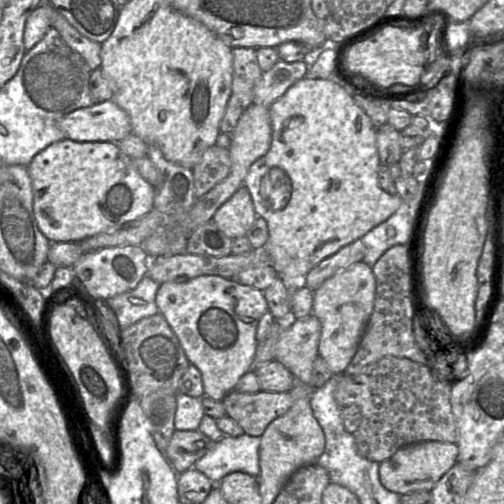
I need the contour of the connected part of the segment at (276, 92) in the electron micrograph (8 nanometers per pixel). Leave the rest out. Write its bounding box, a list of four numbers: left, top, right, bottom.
[253,60,308,107]

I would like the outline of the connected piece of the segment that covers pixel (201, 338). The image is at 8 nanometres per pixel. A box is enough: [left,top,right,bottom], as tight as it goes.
[156,275,269,401]

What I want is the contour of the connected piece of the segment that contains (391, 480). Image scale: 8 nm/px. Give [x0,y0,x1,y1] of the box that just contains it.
[379,441,458,495]

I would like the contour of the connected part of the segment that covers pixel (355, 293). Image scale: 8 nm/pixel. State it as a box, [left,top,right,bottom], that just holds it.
[312,261,376,375]

